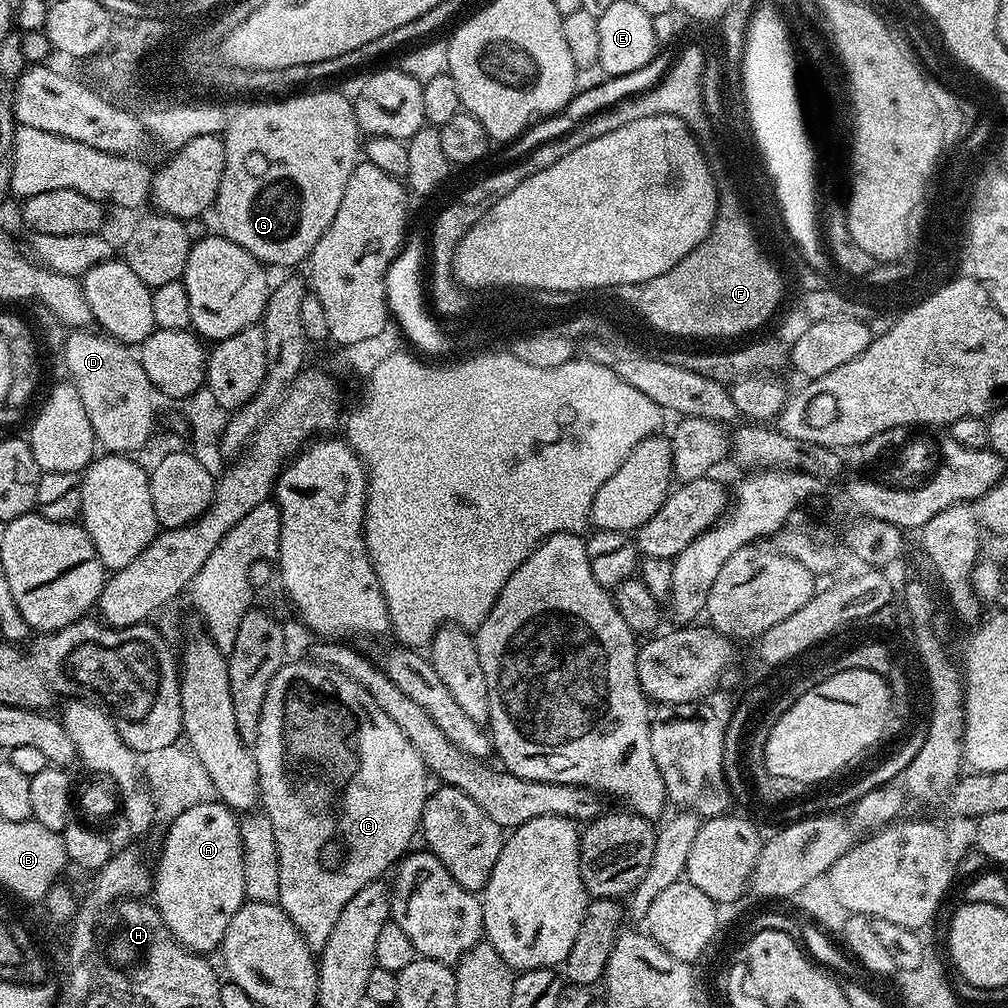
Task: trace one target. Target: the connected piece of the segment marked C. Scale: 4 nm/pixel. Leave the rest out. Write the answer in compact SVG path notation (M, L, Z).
M308 658L298 661L297 664L286 662L278 670L278 674L274 674L266 690L266 702L262 702L262 722L258 722L254 755L258 762L262 812L273 827L274 842L277 843L278 894L280 895L278 903L281 910L290 918L290 922L294 922L302 938L312 947L313 953L319 954L330 938L330 930L334 930L334 922L338 922L338 914L346 910L346 902L350 902L350 898L354 898L358 890L362 890L373 880L381 879L385 875L383 872L388 867L389 871L399 864L413 847L412 839L415 836L417 839L420 815L423 814L424 804L430 795L430 787L428 788L430 773L422 762L418 750L410 746L410 738L406 738L406 734L398 730L395 722L383 712L382 706L378 706L378 702L374 702L374 698L370 698L370 694L366 694L366 690L358 686L358 682L346 678L346 674L338 670L322 666Z

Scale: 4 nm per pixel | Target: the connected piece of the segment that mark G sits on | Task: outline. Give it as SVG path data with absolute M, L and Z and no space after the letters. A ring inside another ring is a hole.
M308 92L305 96L296 95L300 94L277 99L280 100L277 104L252 104L249 108L242 109L232 121L229 119L222 132L224 169L214 205L216 220L220 223L219 231L227 240L232 240L238 246L242 246L254 259L265 266L296 264L299 260L307 261L311 257L318 238L322 238L326 226L334 222L334 214L338 214L338 205L342 202L342 194L346 194L346 182L350 182L350 174L354 174L356 165L362 160L362 133L356 121L356 109L349 97L347 100L340 92Z

